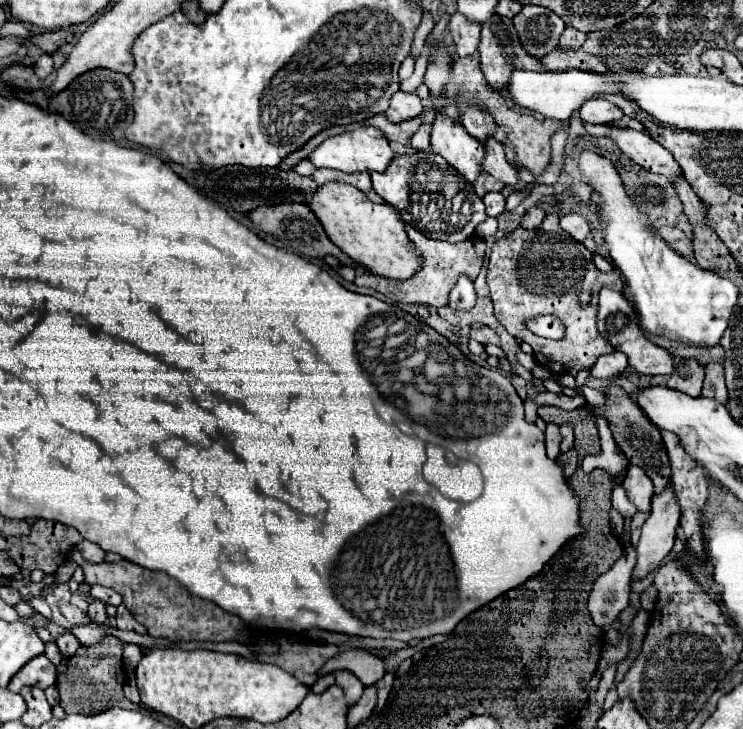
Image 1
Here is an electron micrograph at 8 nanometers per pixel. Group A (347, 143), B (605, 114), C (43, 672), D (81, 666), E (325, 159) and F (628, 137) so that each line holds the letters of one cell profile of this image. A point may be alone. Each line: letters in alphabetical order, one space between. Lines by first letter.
A E
B
C
D
F

